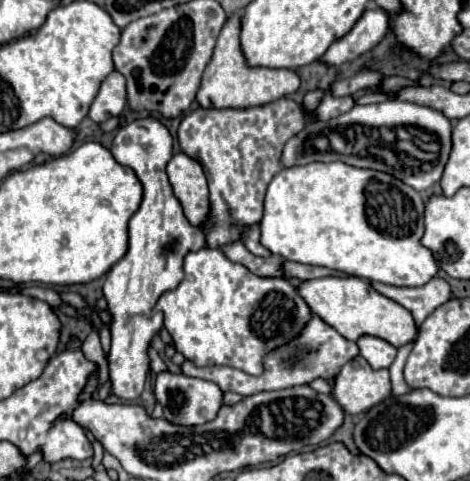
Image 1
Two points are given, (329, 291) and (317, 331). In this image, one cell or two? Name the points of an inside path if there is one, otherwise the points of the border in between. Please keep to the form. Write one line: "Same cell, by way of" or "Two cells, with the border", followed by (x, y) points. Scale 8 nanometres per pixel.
Two cells, with the border (314, 314), (323, 319), (327, 325), (331, 325), (333, 329), (336, 329), (345, 339), (356, 342)

